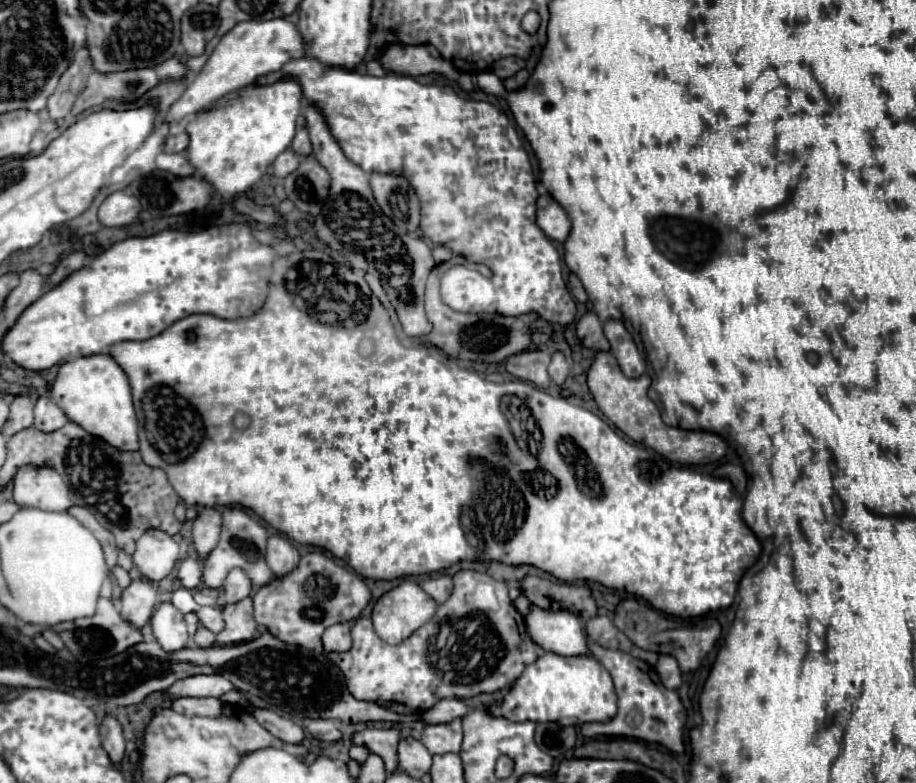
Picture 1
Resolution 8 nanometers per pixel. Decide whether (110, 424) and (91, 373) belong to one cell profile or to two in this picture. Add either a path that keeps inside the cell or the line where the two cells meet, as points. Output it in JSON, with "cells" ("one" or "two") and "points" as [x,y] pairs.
{"cells":"one","points":[[107,398]]}

